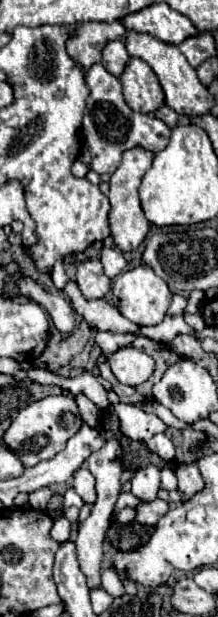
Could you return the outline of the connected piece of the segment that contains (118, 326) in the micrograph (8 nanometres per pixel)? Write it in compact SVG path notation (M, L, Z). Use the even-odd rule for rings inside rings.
M67 280L65 294L69 296L73 310L81 314L97 330L109 330L109 332L137 332L139 330L137 326L133 326L133 322L123 318L117 308L107 304L107 300L83 298L79 286L73 280Z

